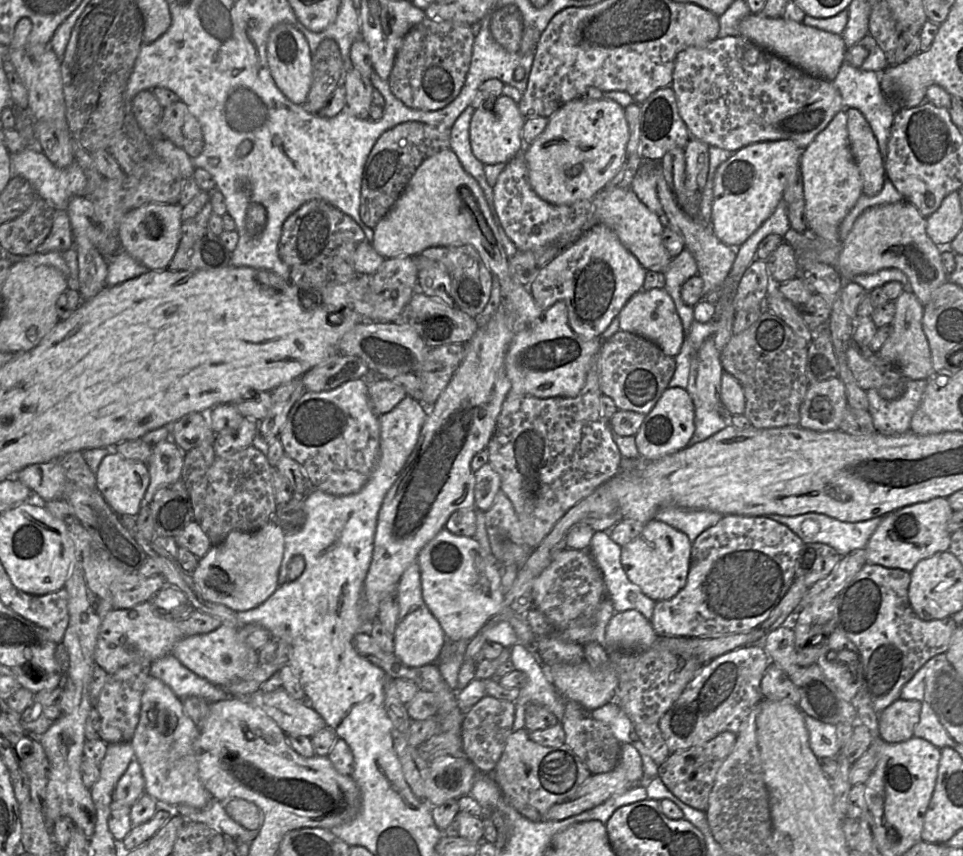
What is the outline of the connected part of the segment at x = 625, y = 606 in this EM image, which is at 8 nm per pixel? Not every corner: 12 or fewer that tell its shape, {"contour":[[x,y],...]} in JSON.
{"contour":[[596,531],[588,552],[615,613],[650,621],[655,601],[627,578],[621,547]]}

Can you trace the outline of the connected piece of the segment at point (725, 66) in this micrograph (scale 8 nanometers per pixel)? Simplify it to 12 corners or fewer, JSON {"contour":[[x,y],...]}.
{"contour":[[739,35],[680,52],[691,137],[804,150],[839,111],[833,81]]}

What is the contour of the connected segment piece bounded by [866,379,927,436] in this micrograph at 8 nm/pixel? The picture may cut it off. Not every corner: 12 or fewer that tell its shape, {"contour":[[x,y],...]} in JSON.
{"contour":[[926,379],[908,380],[904,394],[883,399],[867,390],[875,430],[887,436],[910,431]]}

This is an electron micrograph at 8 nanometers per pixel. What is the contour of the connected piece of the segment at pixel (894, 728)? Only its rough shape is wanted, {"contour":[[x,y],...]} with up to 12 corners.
{"contour":[[898,699],[878,715],[881,738],[914,737],[921,703]]}

